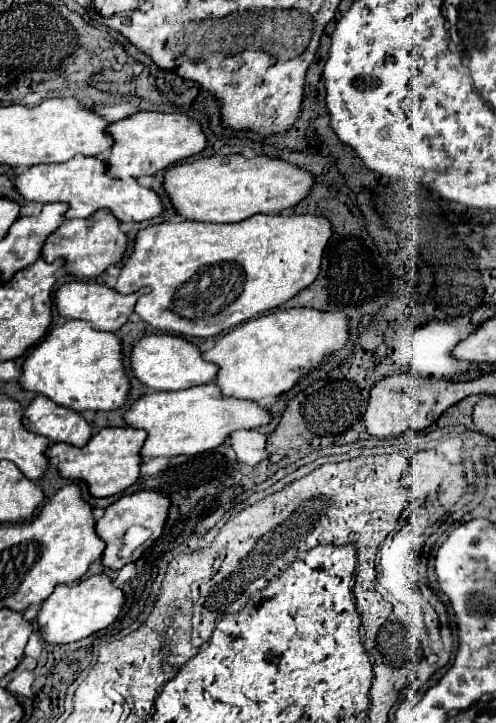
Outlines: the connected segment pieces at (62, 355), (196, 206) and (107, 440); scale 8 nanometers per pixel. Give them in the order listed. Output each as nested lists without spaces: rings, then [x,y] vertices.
[[[71,319],[61,327],[53,327],[25,359],[21,385],[27,391],[43,393],[55,403],[75,411],[115,411],[125,405],[131,391],[121,337],[97,331],[91,323],[81,319]]]
[[[213,155],[167,169],[163,187],[169,193],[177,213],[191,221],[237,223],[255,213],[281,213],[295,207],[299,201],[311,195],[315,183],[317,181],[311,171],[283,159],[265,155],[251,159],[243,155]]]
[[[103,427],[95,433],[85,447],[73,447],[67,443],[53,443],[47,449],[49,459],[57,461],[57,469],[65,479],[79,479],[89,485],[93,497],[109,497],[123,493],[139,479],[139,469],[143,463],[141,447],[147,439],[143,429],[133,427]]]

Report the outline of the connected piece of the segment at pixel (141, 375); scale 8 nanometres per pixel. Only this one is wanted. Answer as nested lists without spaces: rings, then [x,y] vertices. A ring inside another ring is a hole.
[[[151,335],[137,341],[131,351],[131,367],[141,383],[157,391],[177,391],[211,383],[219,371],[217,363],[203,359],[203,353],[197,345],[177,335]]]

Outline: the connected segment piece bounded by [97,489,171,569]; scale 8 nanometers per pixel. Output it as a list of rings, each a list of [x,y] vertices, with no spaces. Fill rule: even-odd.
[[[145,489],[145,491],[139,491],[139,493],[133,493],[133,495],[125,495],[121,497],[119,501],[115,501],[113,505],[109,505],[105,509],[105,515],[97,521],[97,535],[101,539],[105,539],[107,547],[105,547],[105,553],[103,553],[103,565],[107,565],[109,569],[121,569],[123,565],[127,563],[133,563],[137,561],[161,535],[163,535],[163,529],[165,529],[165,523],[167,523],[167,517],[169,517],[169,509],[171,509],[171,499],[161,493],[161,491],[153,491],[153,489]],[[133,525],[141,525],[145,529],[151,531],[151,539],[147,543],[143,543],[137,551],[133,551],[133,555],[129,559],[121,557],[121,549],[123,549],[123,535],[127,533],[129,527]]]

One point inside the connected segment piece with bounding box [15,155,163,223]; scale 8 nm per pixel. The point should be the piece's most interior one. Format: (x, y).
(83, 182)

